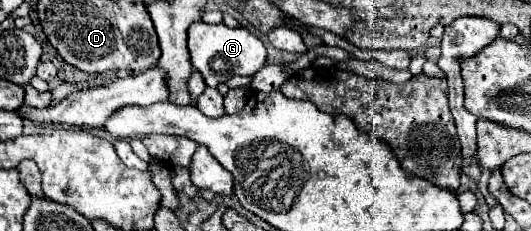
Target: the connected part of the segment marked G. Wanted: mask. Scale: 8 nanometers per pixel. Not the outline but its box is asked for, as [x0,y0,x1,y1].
[189,20,267,88]

